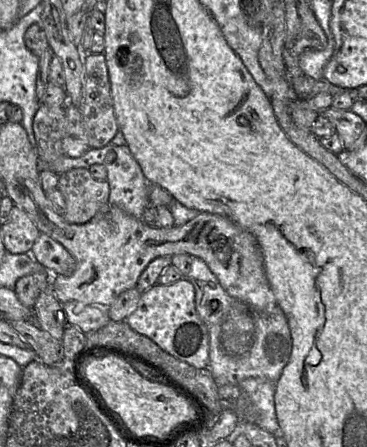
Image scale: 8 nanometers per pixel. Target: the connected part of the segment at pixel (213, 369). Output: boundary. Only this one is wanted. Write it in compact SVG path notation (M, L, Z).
M192 257L191 270L184 278L194 287L196 311L208 331L208 368L216 385L239 385L250 377L276 383L292 350L290 329L282 309L274 305L272 309L259 310L231 297L207 264L198 257Z

